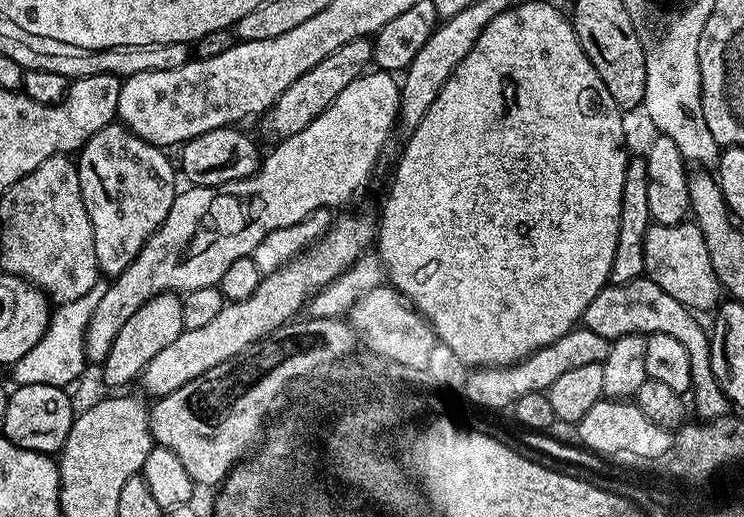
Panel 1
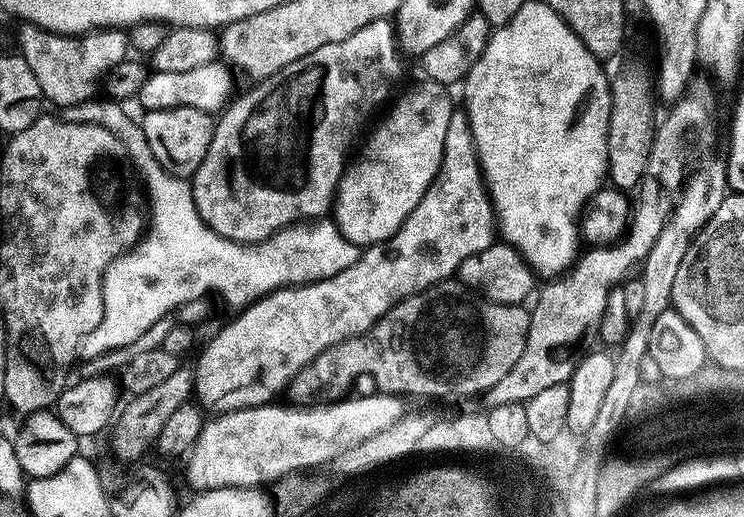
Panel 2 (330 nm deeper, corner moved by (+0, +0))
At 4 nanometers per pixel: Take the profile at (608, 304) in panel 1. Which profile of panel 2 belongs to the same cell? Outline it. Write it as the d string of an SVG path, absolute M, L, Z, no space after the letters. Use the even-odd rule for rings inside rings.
M445 282L435 284L426 290L422 290L413 296L407 296L402 302L395 304L391 310L379 320L379 322L369 330L363 332L360 336L352 336L349 340L343 340L322 350L313 358L304 368L299 368L295 376L292 377L287 385L286 393L293 405L296 406L316 406L324 402L335 402L345 395L344 392L352 384L355 376L369 376L374 383L377 384L379 391L384 394L395 394L401 398L407 396L456 396L459 392L472 394L474 392L485 393L499 382L506 374L510 374L510 366L514 366L514 362L518 362L518 358L522 354L522 346L526 346L526 334L528 333L528 317L530 315L527 307L518 304L496 304L492 300L486 300L483 296L475 295L468 291L463 284L459 282Z

